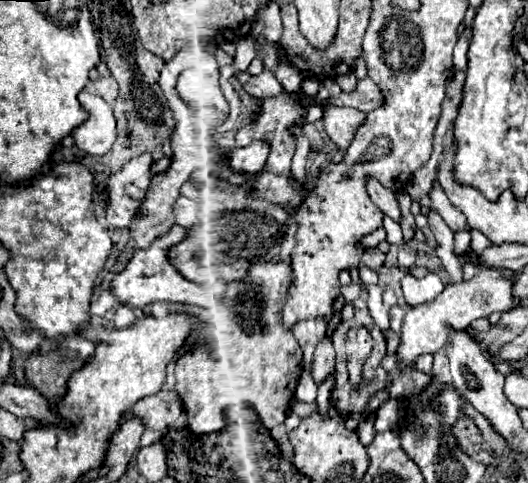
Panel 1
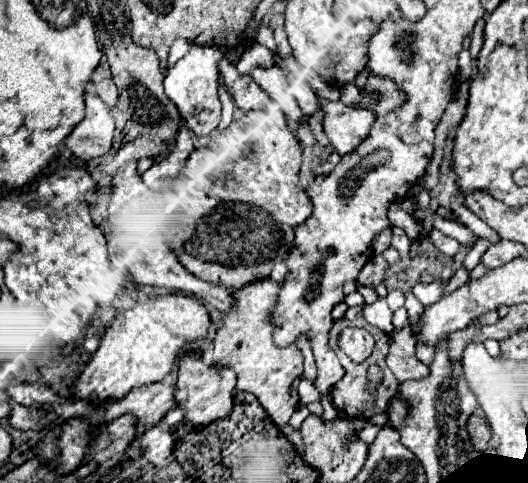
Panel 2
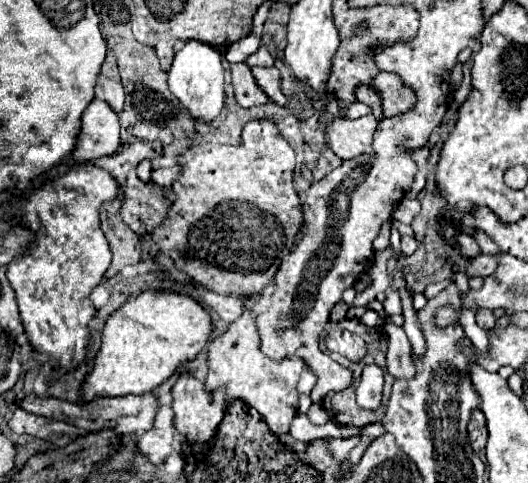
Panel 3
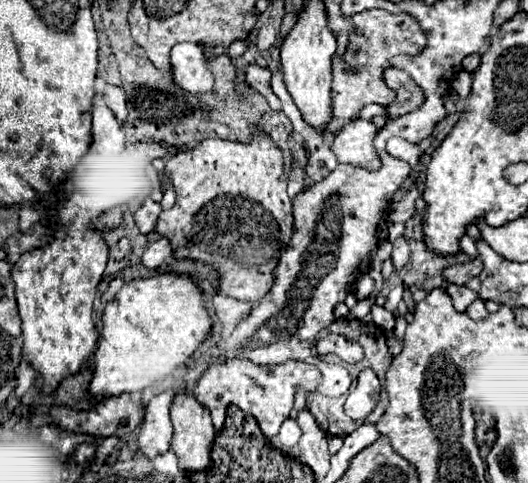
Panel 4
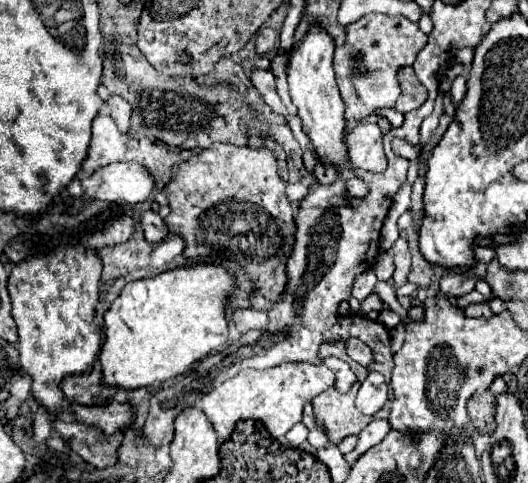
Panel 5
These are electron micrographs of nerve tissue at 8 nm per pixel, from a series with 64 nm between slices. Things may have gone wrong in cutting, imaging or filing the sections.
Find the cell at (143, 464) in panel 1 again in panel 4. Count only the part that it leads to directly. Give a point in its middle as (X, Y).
(156, 434)

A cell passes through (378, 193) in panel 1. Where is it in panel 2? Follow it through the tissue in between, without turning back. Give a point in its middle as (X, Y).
(398, 217)

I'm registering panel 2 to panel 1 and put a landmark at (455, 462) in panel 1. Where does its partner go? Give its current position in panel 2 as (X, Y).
(459, 458)

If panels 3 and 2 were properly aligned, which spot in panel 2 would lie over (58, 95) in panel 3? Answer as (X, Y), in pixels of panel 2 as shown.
(54, 100)

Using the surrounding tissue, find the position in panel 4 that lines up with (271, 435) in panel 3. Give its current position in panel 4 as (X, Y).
(262, 435)

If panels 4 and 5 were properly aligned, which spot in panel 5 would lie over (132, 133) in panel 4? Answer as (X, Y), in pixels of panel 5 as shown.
(131, 135)

